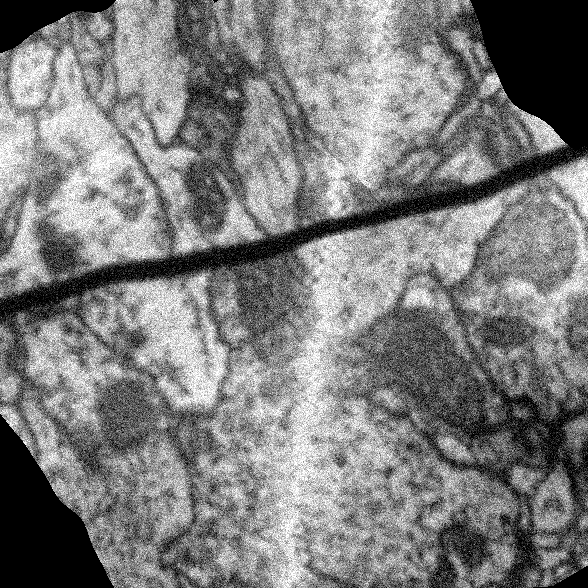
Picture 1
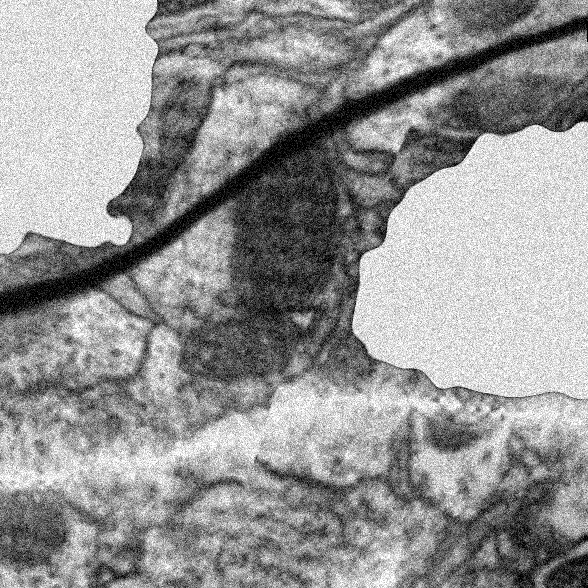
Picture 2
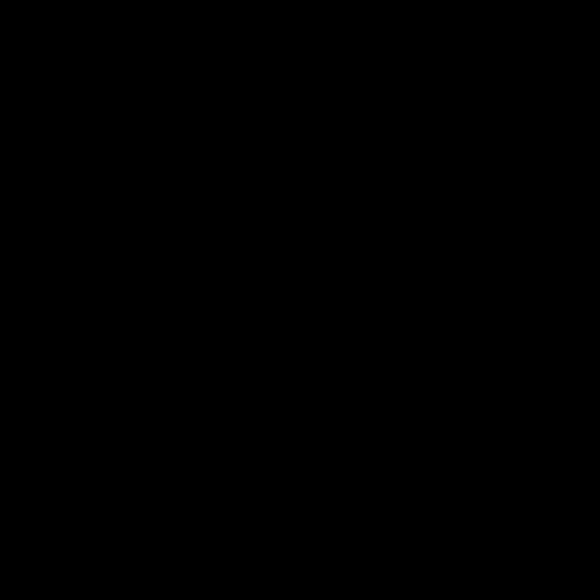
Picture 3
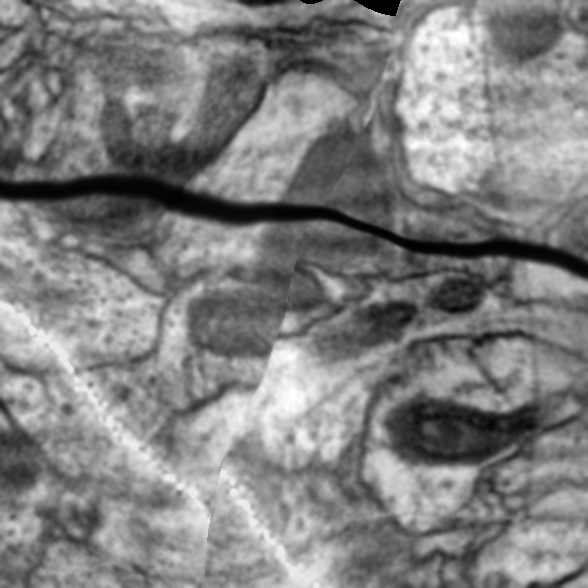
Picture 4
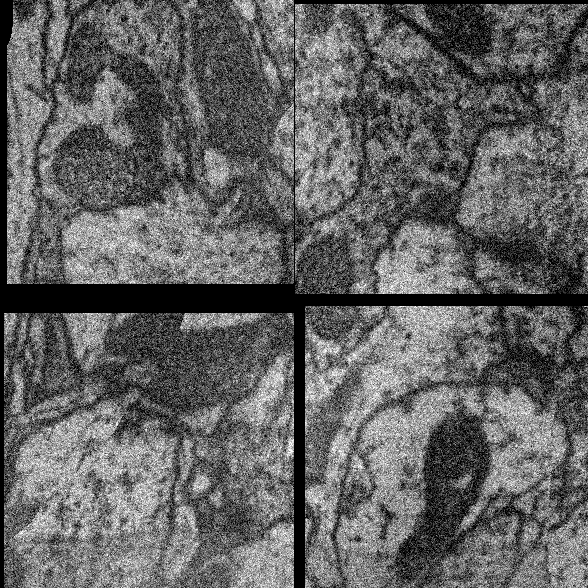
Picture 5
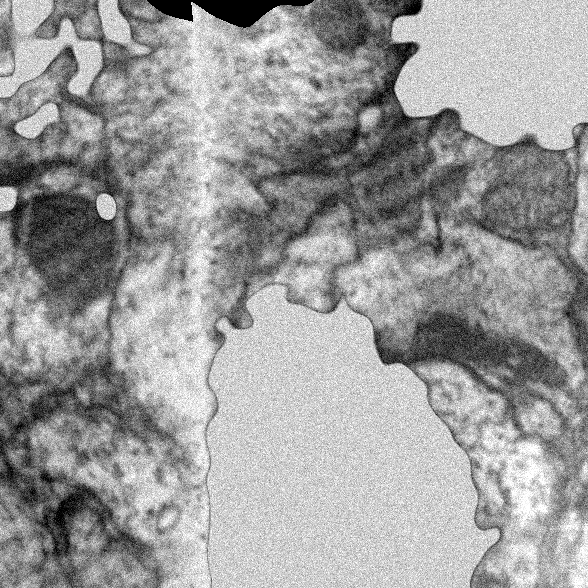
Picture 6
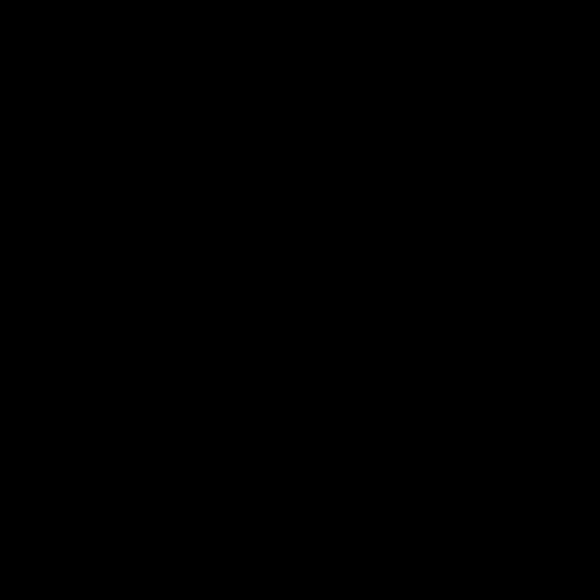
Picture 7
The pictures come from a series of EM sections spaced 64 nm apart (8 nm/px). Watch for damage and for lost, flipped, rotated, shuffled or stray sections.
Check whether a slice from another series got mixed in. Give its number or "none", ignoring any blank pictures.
none

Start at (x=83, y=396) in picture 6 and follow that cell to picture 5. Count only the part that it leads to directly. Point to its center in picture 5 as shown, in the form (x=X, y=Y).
(x=442, y=329)

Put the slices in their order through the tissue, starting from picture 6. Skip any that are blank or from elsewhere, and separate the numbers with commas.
6, 1, 5, 4, 2

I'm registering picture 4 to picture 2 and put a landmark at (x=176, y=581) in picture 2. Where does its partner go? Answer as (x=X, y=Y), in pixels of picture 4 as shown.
(x=123, y=572)

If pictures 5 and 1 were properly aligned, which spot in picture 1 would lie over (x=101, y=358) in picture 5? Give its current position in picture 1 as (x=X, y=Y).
(x=449, y=175)

